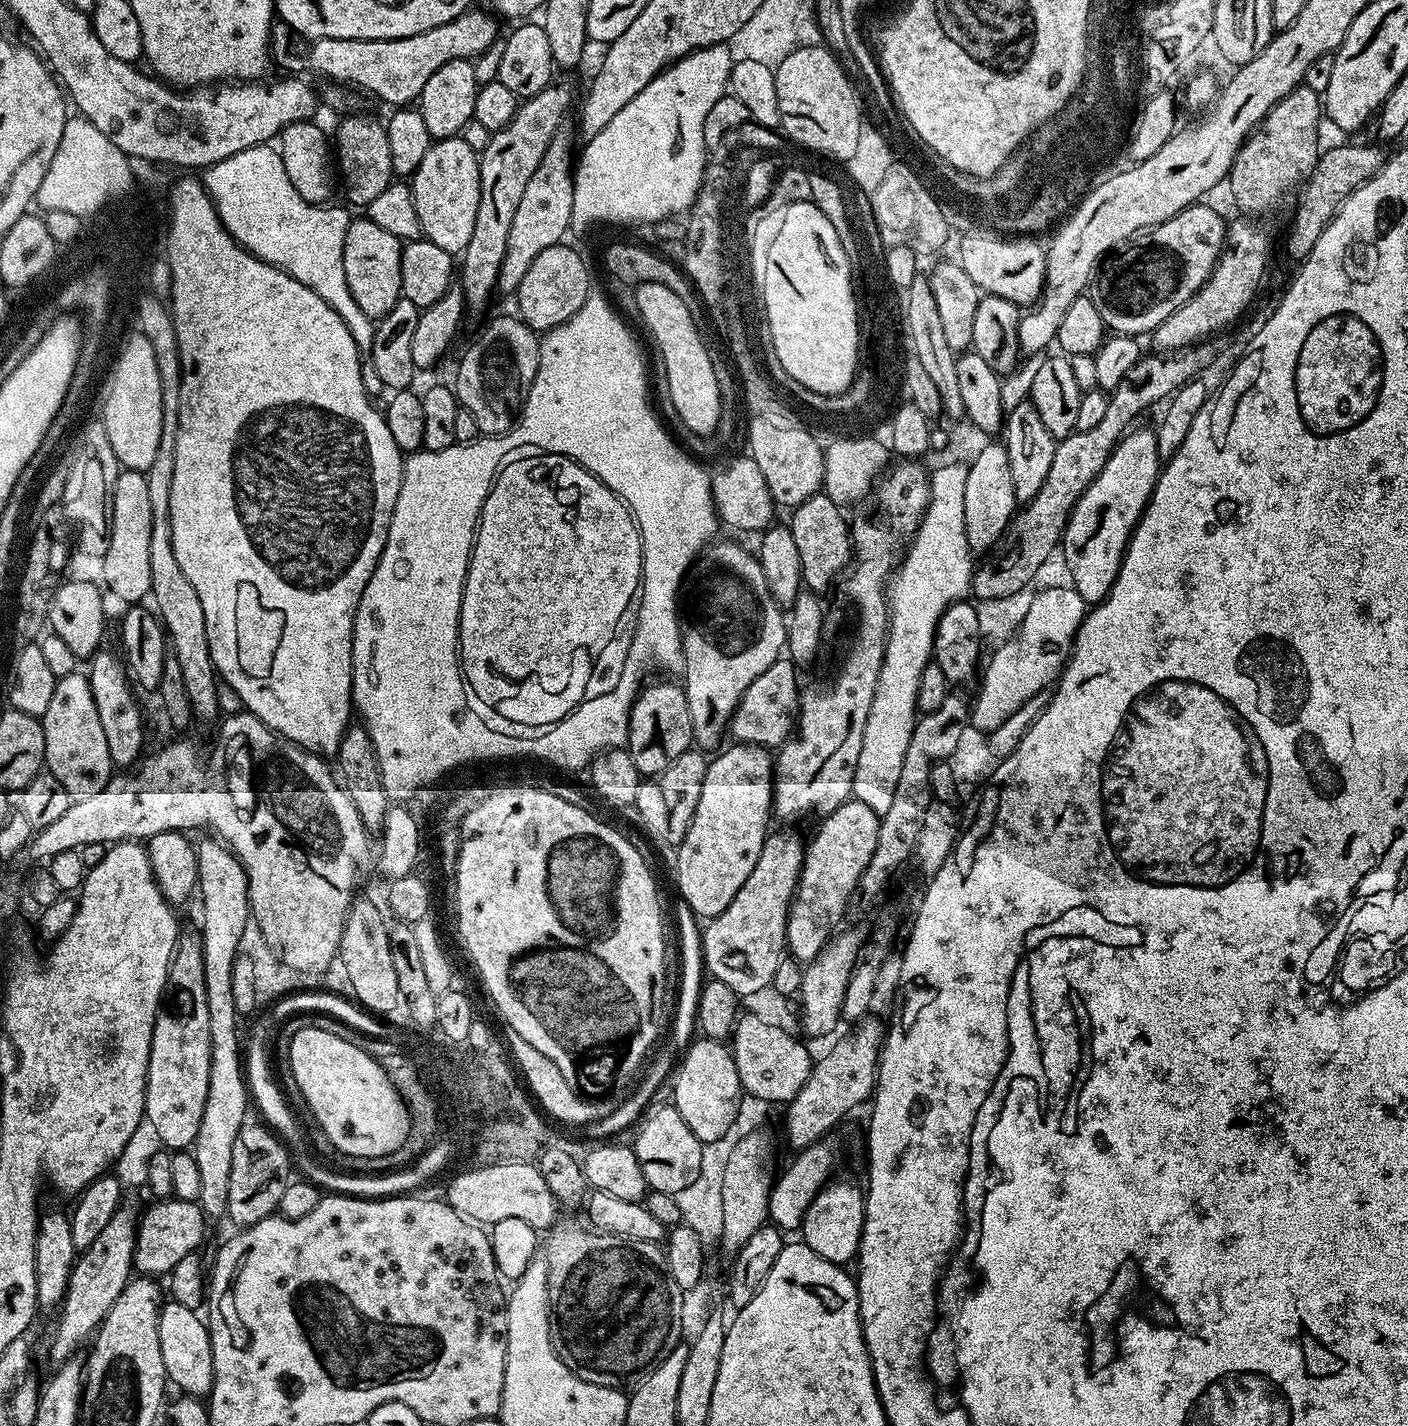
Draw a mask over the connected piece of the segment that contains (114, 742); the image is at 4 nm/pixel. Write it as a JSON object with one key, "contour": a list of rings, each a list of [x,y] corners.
{"contour":[[[107,650],[94,653],[87,664],[86,675],[90,682],[90,694],[94,694],[94,707],[98,709],[98,719],[101,720],[102,731],[106,734],[106,747],[110,749],[110,758],[117,769],[131,769],[145,751],[144,720],[140,717],[140,706],[132,694],[134,688],[130,683],[126,665],[117,653],[115,656]]]}

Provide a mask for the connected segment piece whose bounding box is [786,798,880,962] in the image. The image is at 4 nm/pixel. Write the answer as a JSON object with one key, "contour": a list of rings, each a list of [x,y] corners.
{"contour":[[[849,798],[838,810],[834,810],[819,821],[820,829],[816,837],[807,841],[804,850],[804,865],[800,871],[800,880],[796,884],[796,892],[792,895],[792,905],[788,908],[788,925],[786,926],[786,948],[791,959],[797,962],[811,962],[824,949],[824,945],[832,939],[841,927],[840,919],[845,919],[848,911],[848,899],[858,886],[858,878],[862,878],[862,870],[874,855],[874,846],[878,846],[878,826],[880,816],[866,802]]]}

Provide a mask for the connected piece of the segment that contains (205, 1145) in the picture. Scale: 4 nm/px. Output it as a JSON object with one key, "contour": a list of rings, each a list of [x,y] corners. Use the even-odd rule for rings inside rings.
{"contour":[[[207,838],[195,845],[198,866],[198,897],[200,912],[204,915],[204,936],[199,937],[204,950],[204,981],[206,998],[210,1006],[210,1090],[206,1098],[206,1110],[202,1110],[202,1122],[198,1126],[196,1143],[190,1149],[196,1160],[201,1182],[198,1203],[208,1218],[223,1217],[228,1210],[230,1194],[230,1158],[234,1158],[234,1138],[249,1119],[250,1093],[245,1081],[245,1065],[242,1063],[242,1042],[236,1033],[238,1013],[232,993],[232,971],[237,956],[241,955],[240,943],[244,931],[250,928],[248,907],[248,876],[240,865],[240,859],[231,848],[215,838]]]}

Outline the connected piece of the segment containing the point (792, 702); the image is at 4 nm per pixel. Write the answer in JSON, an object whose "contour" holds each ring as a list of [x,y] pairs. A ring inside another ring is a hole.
{"contour":[[[791,659],[775,660],[742,694],[736,713],[732,715],[730,736],[741,744],[759,744],[769,750],[779,749],[780,745],[792,735],[798,724],[800,710],[801,683],[796,682],[797,665]]]}

